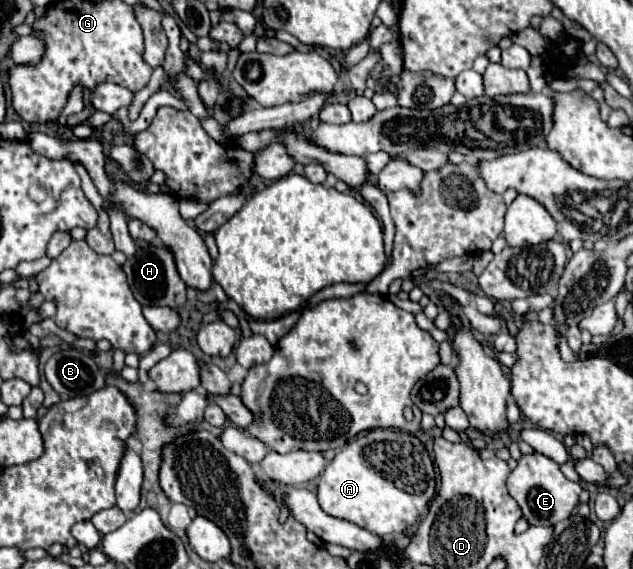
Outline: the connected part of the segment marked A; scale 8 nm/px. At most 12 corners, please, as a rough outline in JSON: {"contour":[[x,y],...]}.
{"contour":[[354,437],[318,481],[320,507],[378,537],[436,495],[422,441]]}

